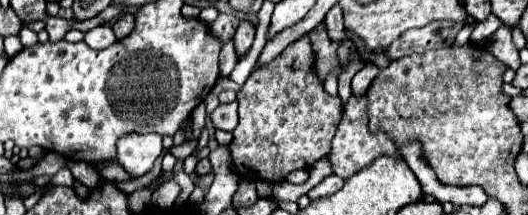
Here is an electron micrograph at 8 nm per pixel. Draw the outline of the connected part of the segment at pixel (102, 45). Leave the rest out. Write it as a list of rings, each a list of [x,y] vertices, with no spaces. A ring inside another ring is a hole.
[[[100,25],[100,27],[94,27],[86,33],[84,41],[92,47],[92,49],[106,49],[108,45],[112,45],[116,41],[114,33],[112,33],[112,27],[110,25]]]

